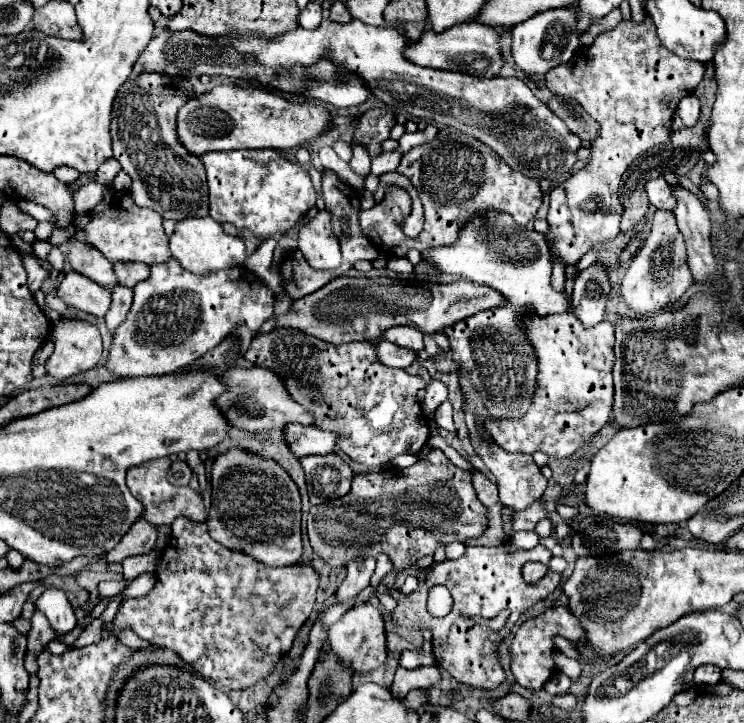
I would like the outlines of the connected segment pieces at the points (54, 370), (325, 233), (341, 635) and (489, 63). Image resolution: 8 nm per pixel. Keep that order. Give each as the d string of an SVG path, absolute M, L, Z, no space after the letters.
M62 318L58 322L52 324L52 332L50 332L50 340L54 342L54 352L46 362L46 372L58 380L64 380L72 374L78 372L86 372L90 368L94 368L102 356L102 338L100 338L100 330L84 320L76 320L76 318Z
M328 208L320 210L308 224L300 228L298 248L312 268L334 270L340 266L340 244L334 236L332 216Z
M356 604L352 610L348 610L340 622L336 622L328 630L328 642L334 650L334 654L344 662L344 666L350 666L356 672L370 672L376 670L386 660L386 638L384 638L384 620L380 616L380 610L370 604Z
M478 22L458 24L444 32L424 30L424 36L416 42L408 42L404 48L404 56L412 60L412 64L420 64L424 68L436 68L436 70L450 70L450 72L462 72L462 74L474 74L480 78L494 78L500 72L502 60L500 60L500 30L492 26L484 26Z

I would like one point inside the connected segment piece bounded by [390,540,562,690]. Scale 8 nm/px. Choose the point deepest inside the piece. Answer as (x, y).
(483, 581)

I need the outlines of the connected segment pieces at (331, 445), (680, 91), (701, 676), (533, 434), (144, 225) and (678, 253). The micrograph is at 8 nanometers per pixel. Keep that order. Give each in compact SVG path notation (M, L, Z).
M288 424L284 428L286 432L286 440L292 448L292 452L298 458L310 456L310 454L330 454L336 448L338 438L334 436L334 432L324 432L316 426L302 426L302 424Z
M646 14L644 22L640 24L630 18L630 20L622 20L614 30L598 34L596 40L590 46L582 46L568 64L556 66L546 74L546 88L554 96L574 98L600 124L596 142L588 146L590 150L588 164L550 192L550 212L546 218L550 224L550 234L548 234L552 242L550 250L552 254L560 254L564 264L574 264L578 258L586 254L586 250L592 244L616 238L616 234L620 232L620 220L622 220L622 204L618 200L622 174L642 152L654 146L660 146L670 138L672 116L678 108L678 102L686 94L692 94L696 90L704 72L706 72L704 64L694 60L682 60L666 50L658 42L656 26Z
M706 664L706 666L700 666L694 670L694 682L696 684L718 684L720 682L720 668L712 666L712 664Z
M574 312L532 316L522 320L526 338L538 354L538 390L522 420L486 422L490 436L508 452L546 452L550 458L566 458L588 444L612 414L612 366L614 328L603 320L598 328L582 328Z
M108 188L104 200L92 210L90 224L86 226L86 242L98 248L110 262L144 262L156 264L170 258L168 236L162 228L162 216L148 208L136 208L128 194Z
M658 210L654 214L652 230L644 246L638 250L638 254L628 264L626 276L620 284L620 296L628 304L632 314L648 316L648 314L656 314L672 306L674 302L678 302L692 284L694 284L694 278L686 264L686 246L684 246L682 234L678 232L676 218L672 212Z

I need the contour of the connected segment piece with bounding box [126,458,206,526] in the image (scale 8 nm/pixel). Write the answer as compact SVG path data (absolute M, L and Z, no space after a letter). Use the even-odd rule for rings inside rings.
M160 458L160 460L144 462L142 466L134 466L128 470L126 484L128 484L132 496L136 496L144 504L144 518L156 526L172 524L172 520L178 516L188 516L190 520L196 520L196 522L206 520L202 496L188 486L172 486L168 482L166 474L168 474L170 464L172 464L170 458Z

